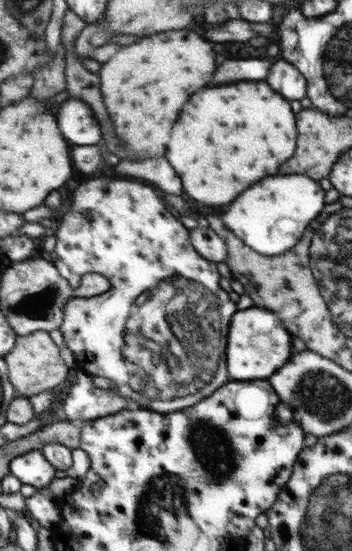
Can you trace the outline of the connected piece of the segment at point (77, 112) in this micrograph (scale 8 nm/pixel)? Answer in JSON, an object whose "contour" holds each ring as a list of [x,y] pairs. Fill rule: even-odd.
{"contour":[[[66,101],[60,109],[60,125],[64,137],[74,145],[96,145],[102,139],[102,127],[100,121],[94,117],[94,111],[88,103],[78,101]]]}

